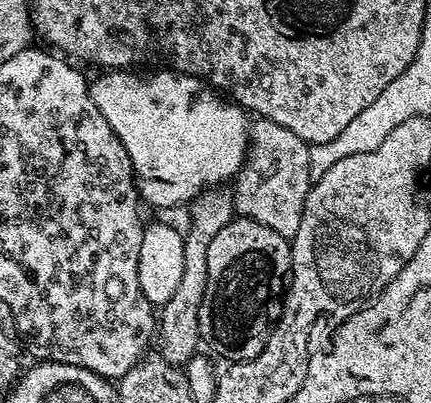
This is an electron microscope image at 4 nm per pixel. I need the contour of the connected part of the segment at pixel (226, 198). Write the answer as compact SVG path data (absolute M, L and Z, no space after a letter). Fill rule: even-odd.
M203 191L189 204L191 228L184 234L182 280L178 283L177 290L171 295L171 299L160 309L158 321L158 337L162 339L160 355L172 364L187 364L185 362L200 345L198 312L201 310L202 299L205 298L206 293L206 282L209 279L207 252L210 249L211 240L235 216L233 196L229 192L216 192L220 191Z

